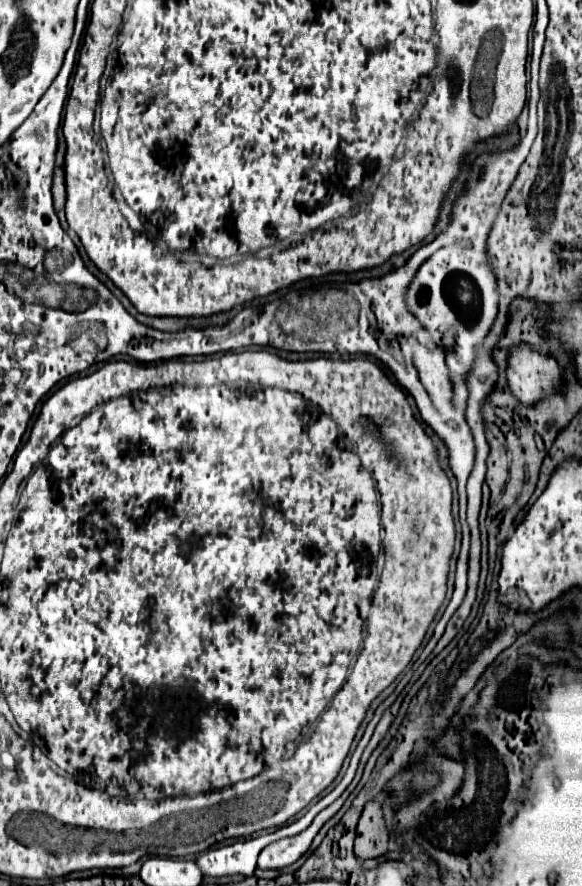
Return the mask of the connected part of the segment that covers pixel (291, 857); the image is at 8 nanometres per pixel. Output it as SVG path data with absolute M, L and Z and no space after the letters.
M346 791L340 799L336 799L332 805L328 805L324 811L320 811L312 825L308 829L304 829L300 835L296 837L286 837L286 839L280 839L280 841L274 841L270 843L258 857L258 867L260 869L280 869L280 867L288 867L292 863L296 863L310 847L312 839L316 837L316 833L322 829L322 825L334 817L338 813L338 809L342 807L342 803L346 801L350 791Z

